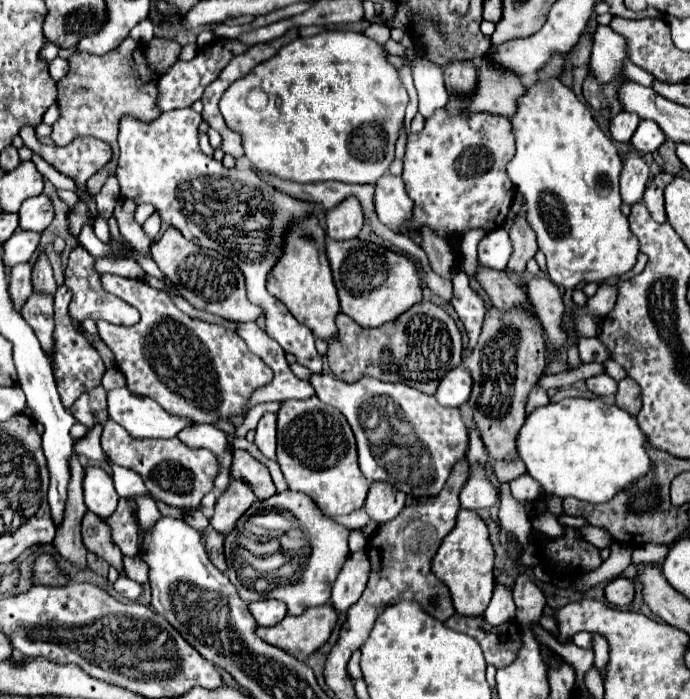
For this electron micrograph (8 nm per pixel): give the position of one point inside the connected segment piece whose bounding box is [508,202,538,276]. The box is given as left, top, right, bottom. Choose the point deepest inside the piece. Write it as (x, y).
(523, 238)

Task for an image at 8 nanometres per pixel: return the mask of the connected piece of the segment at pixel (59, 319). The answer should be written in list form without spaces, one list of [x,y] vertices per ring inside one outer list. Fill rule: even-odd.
[[[60,286],[54,294],[54,348],[52,348],[52,370],[54,370],[54,378],[56,378],[56,386],[60,392],[60,400],[64,404],[64,408],[68,410],[76,398],[84,392],[94,390],[96,386],[100,386],[102,374],[104,374],[104,364],[98,356],[98,352],[88,344],[88,340],[70,324],[68,318],[68,304],[70,304],[72,292],[66,286]]]

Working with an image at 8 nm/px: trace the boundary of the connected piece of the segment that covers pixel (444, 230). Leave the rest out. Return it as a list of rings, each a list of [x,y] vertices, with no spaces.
[[[436,110],[432,118],[426,120],[424,130],[418,134],[410,134],[404,156],[404,174],[402,180],[406,184],[408,196],[414,200],[412,220],[408,220],[408,228],[416,228],[420,224],[428,224],[432,230],[440,232],[450,242],[454,236],[462,236],[470,228],[500,228],[510,212],[516,188],[506,174],[506,164],[514,156],[514,132],[510,118],[492,116],[492,114],[460,114],[448,116],[448,112]]]

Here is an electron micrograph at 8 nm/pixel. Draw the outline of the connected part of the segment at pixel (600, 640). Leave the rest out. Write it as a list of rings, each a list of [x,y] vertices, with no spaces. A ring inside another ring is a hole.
[[[592,632],[592,638],[594,638],[594,654],[596,654],[596,668],[602,670],[604,668],[604,662],[608,662],[608,642],[602,634],[598,632]]]

